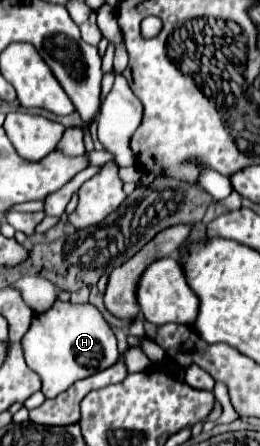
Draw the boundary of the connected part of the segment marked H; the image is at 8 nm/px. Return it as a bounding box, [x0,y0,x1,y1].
[22,300,118,398]

